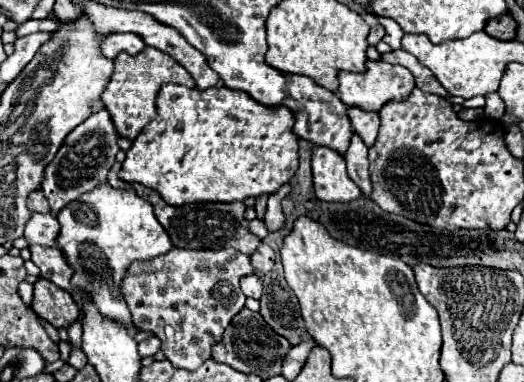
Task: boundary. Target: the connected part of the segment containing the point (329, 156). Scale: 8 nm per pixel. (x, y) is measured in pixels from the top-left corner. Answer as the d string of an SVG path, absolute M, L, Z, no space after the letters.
M330 148L312 150L312 182L316 198L324 202L352 202L362 196L346 174L344 158Z

